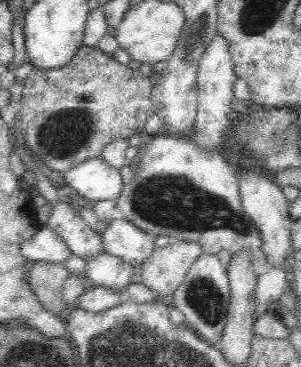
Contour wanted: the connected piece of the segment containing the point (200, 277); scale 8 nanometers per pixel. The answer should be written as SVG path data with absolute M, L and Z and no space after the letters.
M200 255L194 265L188 269L186 279L178 285L174 291L174 305L180 309L186 317L186 325L194 329L194 333L206 341L208 345L216 347L224 335L226 321L228 321L228 305L230 305L230 277L222 263L218 261L218 255Z

